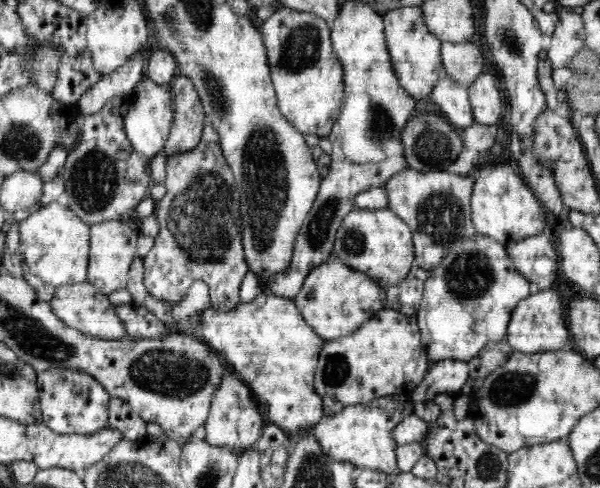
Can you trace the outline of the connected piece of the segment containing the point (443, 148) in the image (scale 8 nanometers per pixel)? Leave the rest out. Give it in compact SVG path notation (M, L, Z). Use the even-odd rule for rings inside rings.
M432 114L415 115L402 132L402 149L409 169L420 172L447 170L463 149L461 130Z

